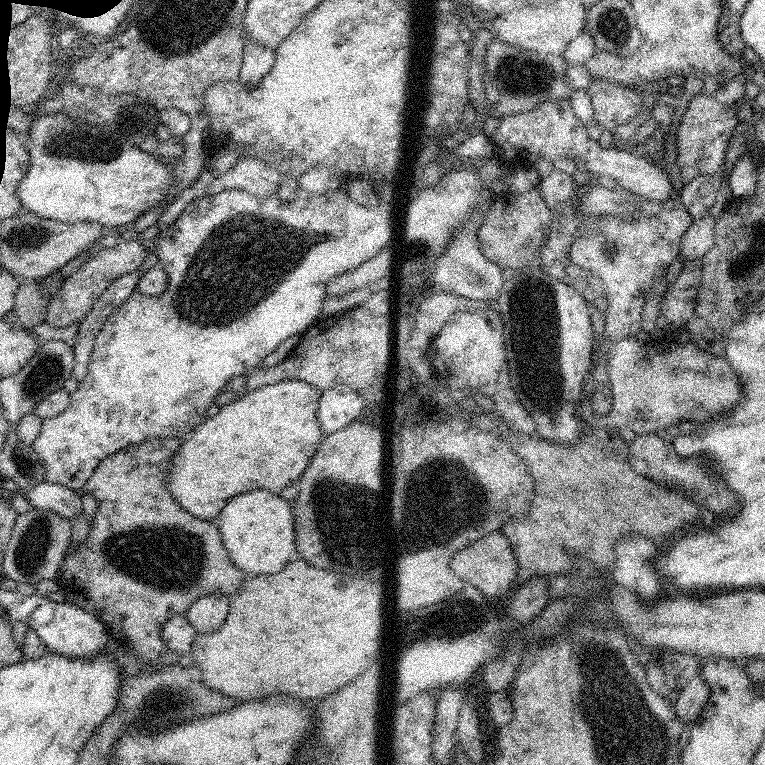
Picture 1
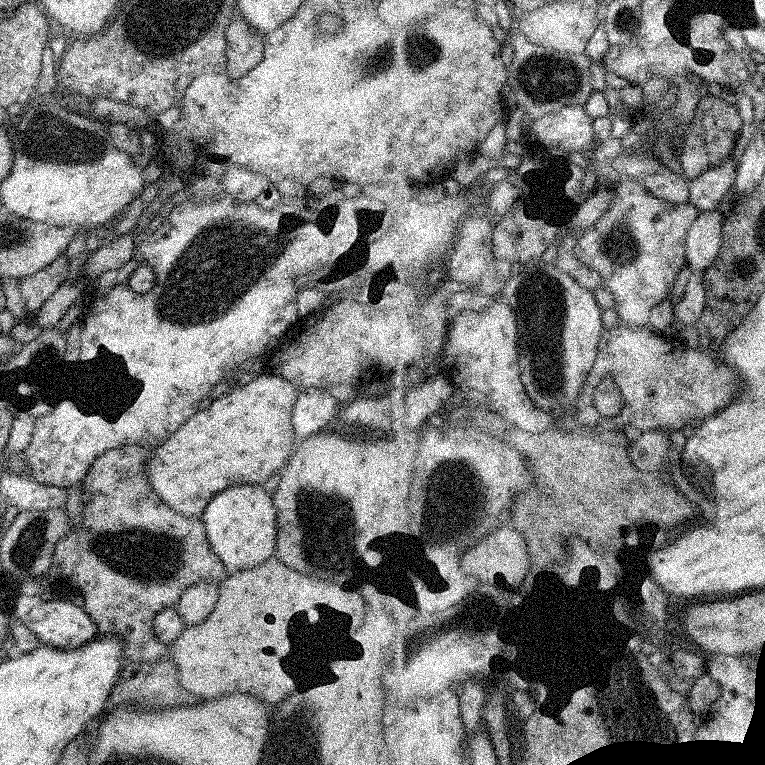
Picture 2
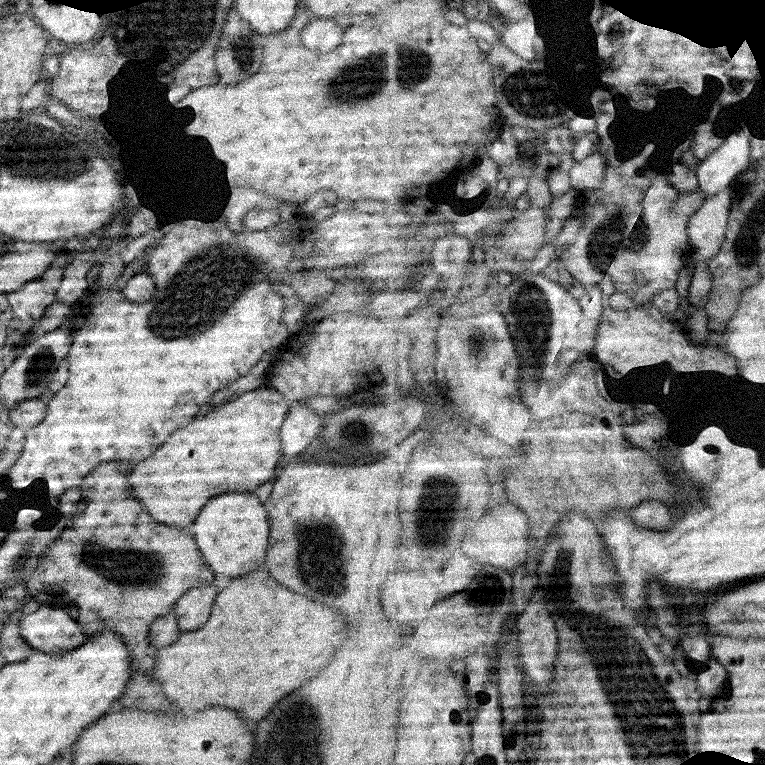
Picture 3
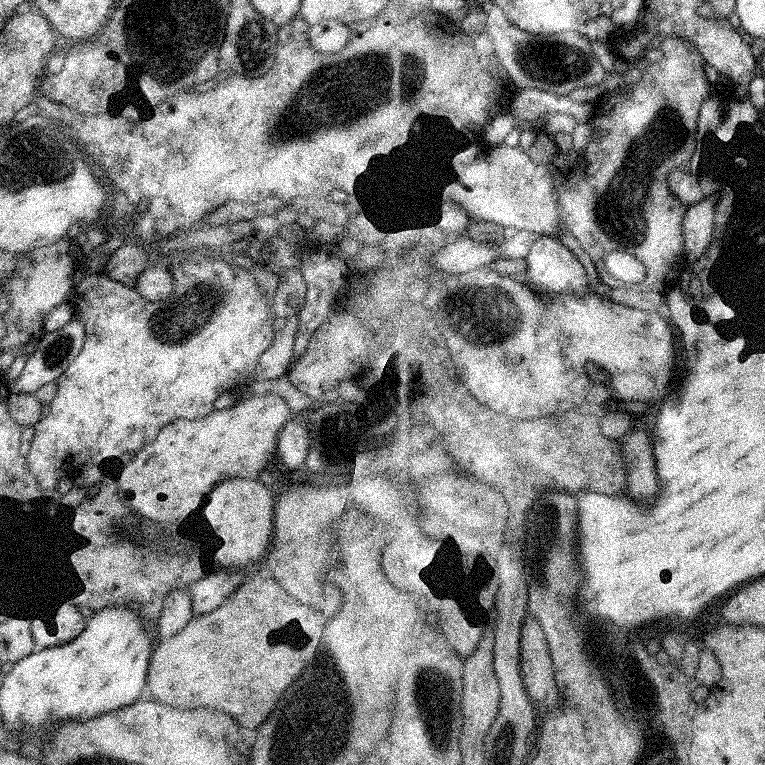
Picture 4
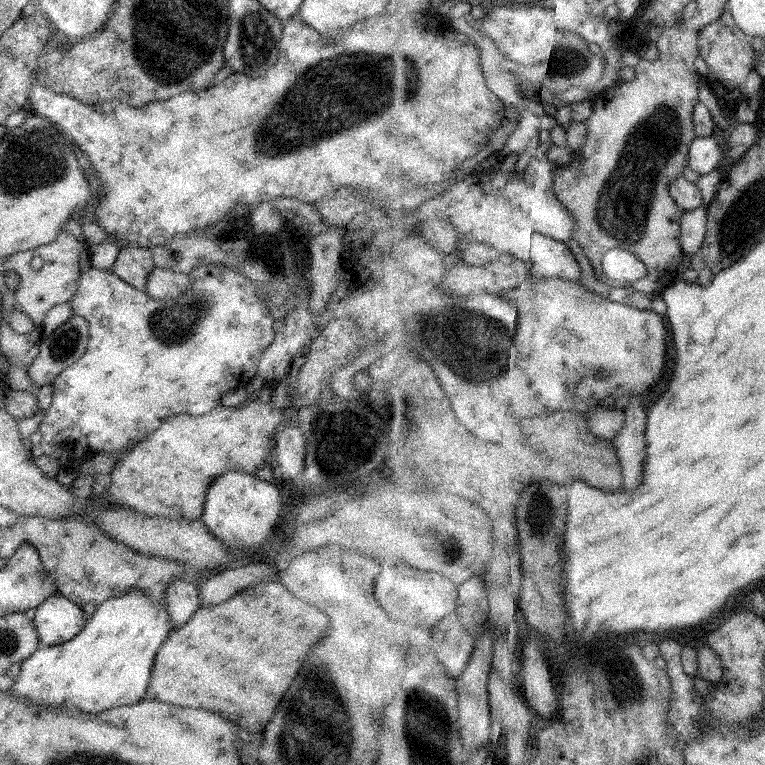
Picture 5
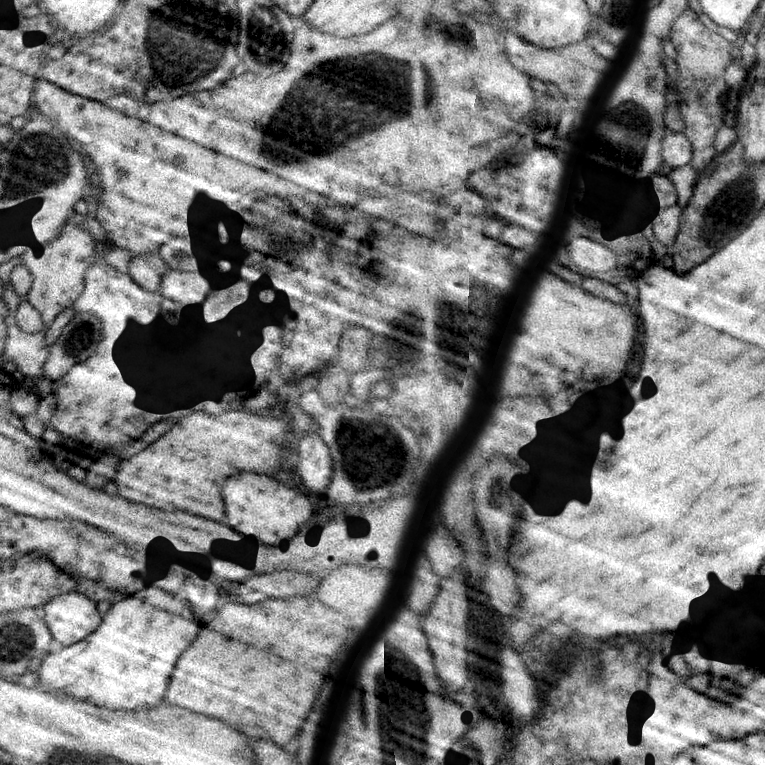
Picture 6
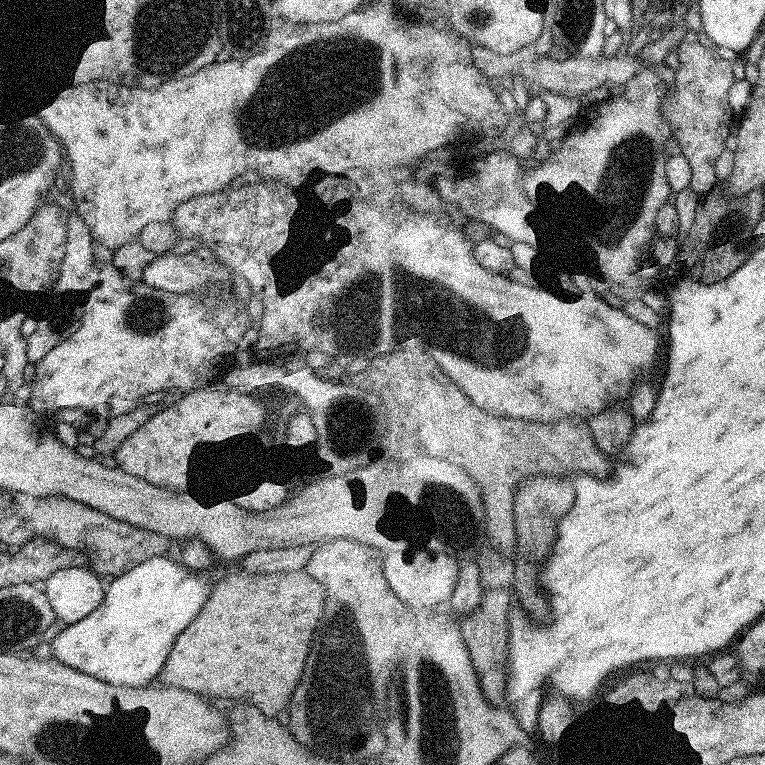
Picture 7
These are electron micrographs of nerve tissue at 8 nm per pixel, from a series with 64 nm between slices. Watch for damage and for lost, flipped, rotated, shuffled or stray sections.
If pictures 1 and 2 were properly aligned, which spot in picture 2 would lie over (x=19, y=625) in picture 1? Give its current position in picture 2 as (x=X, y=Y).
(x=12, y=625)

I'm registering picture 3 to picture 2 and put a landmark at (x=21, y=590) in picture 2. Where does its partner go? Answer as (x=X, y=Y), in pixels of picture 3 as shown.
(x=13, y=604)

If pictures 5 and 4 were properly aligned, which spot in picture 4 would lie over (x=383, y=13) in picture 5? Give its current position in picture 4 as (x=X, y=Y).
(x=381, y=13)

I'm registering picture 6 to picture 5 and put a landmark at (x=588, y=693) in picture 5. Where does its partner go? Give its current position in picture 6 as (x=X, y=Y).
(x=567, y=687)

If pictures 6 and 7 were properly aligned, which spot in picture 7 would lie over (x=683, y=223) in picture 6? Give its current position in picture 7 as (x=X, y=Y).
(x=688, y=246)

